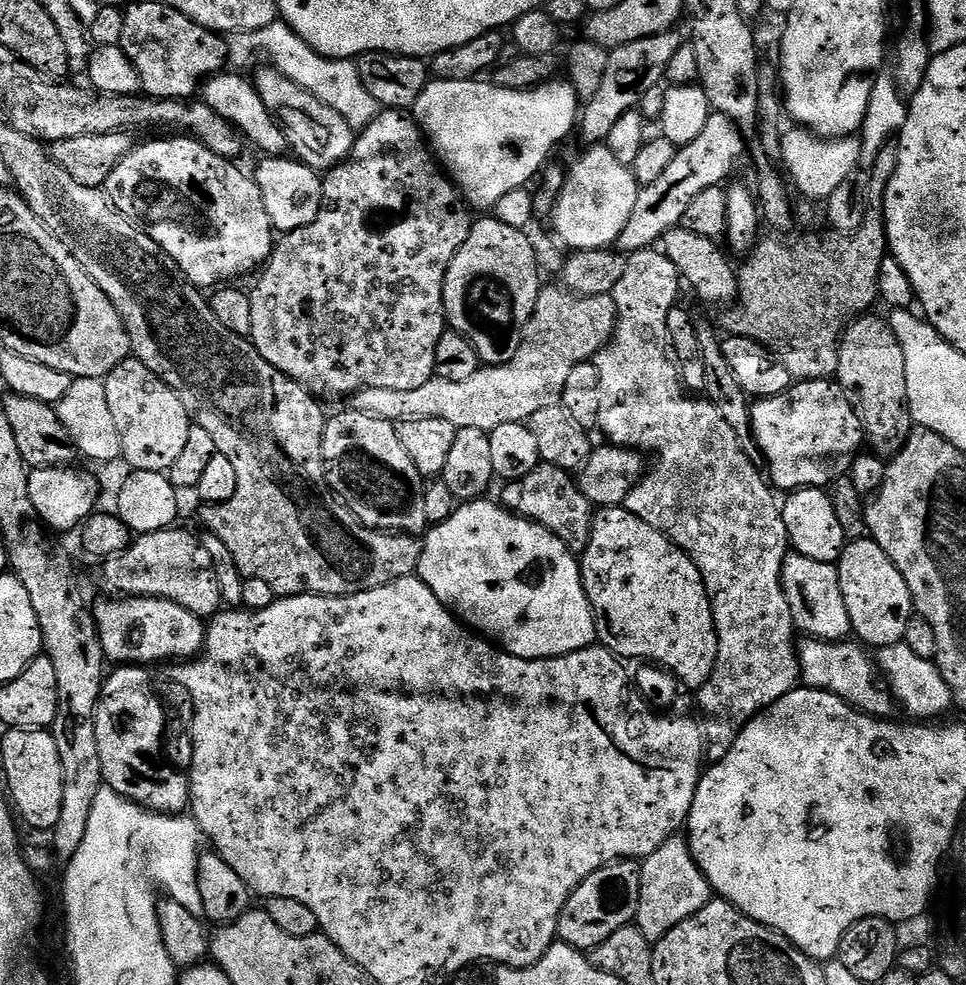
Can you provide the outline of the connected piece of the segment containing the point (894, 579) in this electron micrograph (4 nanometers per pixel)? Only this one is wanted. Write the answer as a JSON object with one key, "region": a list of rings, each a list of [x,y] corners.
{"region":[[[871,538],[845,543],[838,567],[840,569],[842,598],[846,602],[846,614],[850,614],[855,639],[861,645],[872,650],[901,643],[906,634],[906,624],[914,615],[912,595],[906,586],[906,578],[902,578],[902,574],[898,574],[898,566],[894,566],[894,562],[890,562],[890,558],[884,553],[882,546],[878,546]]]}

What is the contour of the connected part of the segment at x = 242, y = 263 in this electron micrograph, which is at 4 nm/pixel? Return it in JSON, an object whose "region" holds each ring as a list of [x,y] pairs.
{"region":[[[169,136],[172,136],[169,140],[137,143],[130,155],[114,166],[106,185],[108,197],[165,257],[168,255],[184,271],[190,283],[212,290],[235,281],[232,279],[243,272],[255,273],[271,256],[274,247],[274,229],[270,214],[266,214],[266,202],[262,202],[262,190],[258,190],[249,173],[247,176],[242,169],[235,168],[233,161],[214,154],[191,136]]]}

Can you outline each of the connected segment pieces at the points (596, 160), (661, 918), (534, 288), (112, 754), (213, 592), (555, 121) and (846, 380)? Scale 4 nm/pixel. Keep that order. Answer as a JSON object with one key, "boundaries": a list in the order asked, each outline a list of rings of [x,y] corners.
{"boundaries":[[[[592,146],[587,150],[589,152],[582,153],[573,162],[568,176],[566,172],[563,177],[560,191],[555,193],[550,213],[550,219],[552,219],[553,226],[556,227],[557,234],[560,235],[561,242],[568,247],[568,250],[577,252],[598,251],[615,245],[622,230],[626,230],[626,222],[630,222],[630,214],[634,214],[634,202],[638,202],[638,194],[641,190],[641,185],[637,184],[631,167],[618,162],[618,158],[614,158],[614,154],[610,154],[607,146]]],[[[680,834],[671,836],[640,864],[640,893],[634,927],[649,942],[661,940],[670,934],[670,930],[674,930],[674,926],[698,914],[698,910],[702,910],[702,906],[706,906],[712,899],[712,887],[694,862],[687,839]]],[[[495,218],[477,219],[466,242],[454,254],[444,279],[444,318],[447,327],[462,334],[474,346],[481,365],[495,366],[510,362],[518,354],[526,326],[534,314],[538,294],[542,287],[540,264],[536,261],[536,248],[528,241],[527,231],[506,226]]],[[[120,666],[115,670],[107,673],[94,718],[104,783],[122,798],[149,812],[183,813],[190,804],[190,780],[164,761],[166,725],[161,717],[162,702],[153,691],[148,668]]],[[[181,526],[163,528],[157,532],[145,532],[137,535],[132,544],[117,556],[107,557],[100,568],[100,584],[107,595],[112,598],[127,598],[129,596],[153,596],[174,602],[186,610],[190,610],[201,618],[211,618],[221,611],[222,601],[218,590],[218,577],[209,553],[202,546],[197,533],[187,532]]],[[[553,78],[546,84],[519,92],[513,88],[501,88],[495,83],[480,84],[479,79],[453,80],[433,79],[418,94],[410,112],[420,131],[424,133],[435,159],[456,185],[461,197],[473,209],[495,209],[498,198],[531,185],[531,180],[540,172],[548,160],[552,147],[574,132],[582,112],[582,101],[576,96],[567,79]]],[[[872,315],[861,316],[844,329],[835,379],[840,387],[847,391],[850,402],[856,407],[867,447],[872,447],[869,449],[881,458],[891,458],[908,445],[908,439],[914,427],[906,398],[906,358],[902,355],[902,346],[898,338],[894,338],[894,330],[889,321],[884,318],[879,320],[878,317]]]]}

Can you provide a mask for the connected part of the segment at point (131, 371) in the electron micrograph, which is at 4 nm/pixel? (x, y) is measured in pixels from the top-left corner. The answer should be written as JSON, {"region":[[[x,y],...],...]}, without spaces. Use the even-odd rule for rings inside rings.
{"region":[[[135,358],[124,360],[104,380],[106,402],[110,402],[110,415],[114,417],[114,426],[118,426],[120,451],[123,463],[128,463],[129,469],[138,472],[167,473],[181,457],[182,450],[186,450],[187,435],[193,423],[188,418],[186,406],[174,394],[170,386],[166,386],[147,366]]]}

